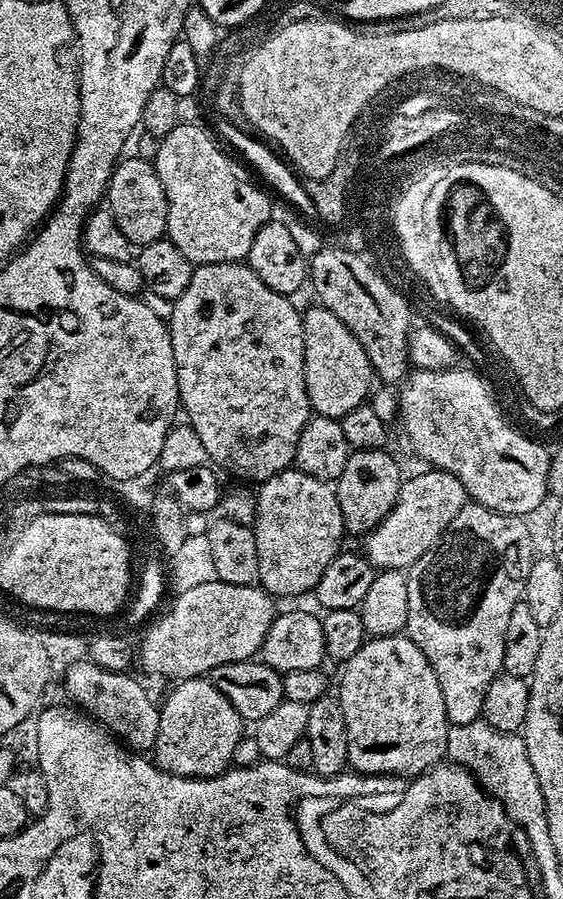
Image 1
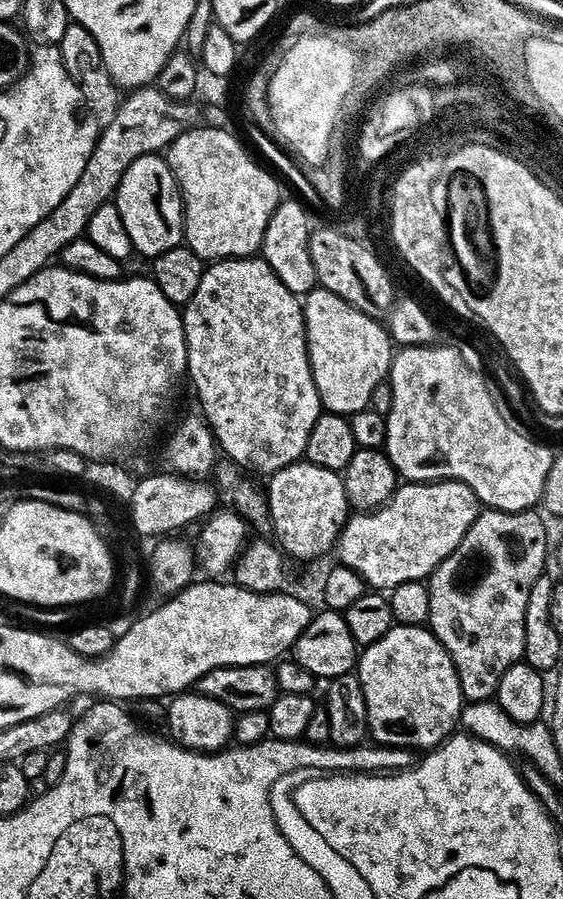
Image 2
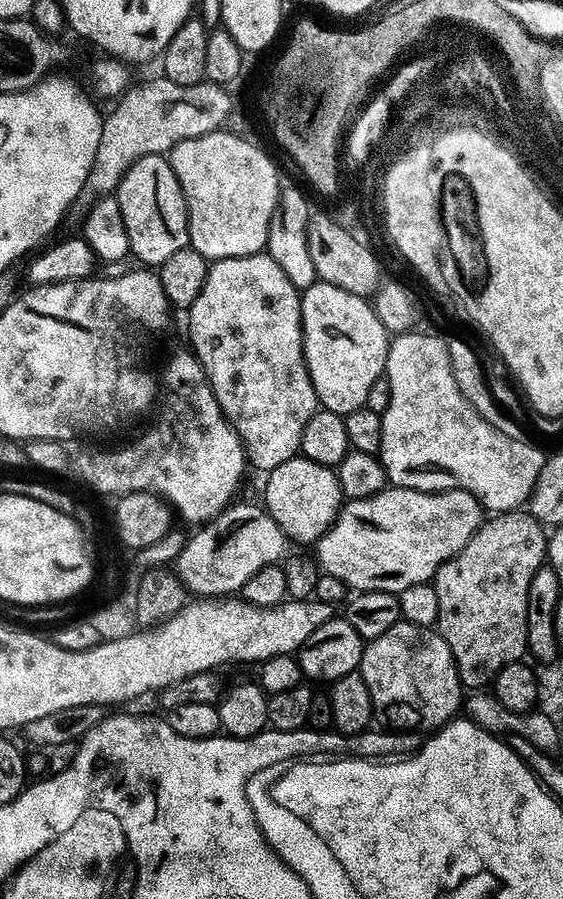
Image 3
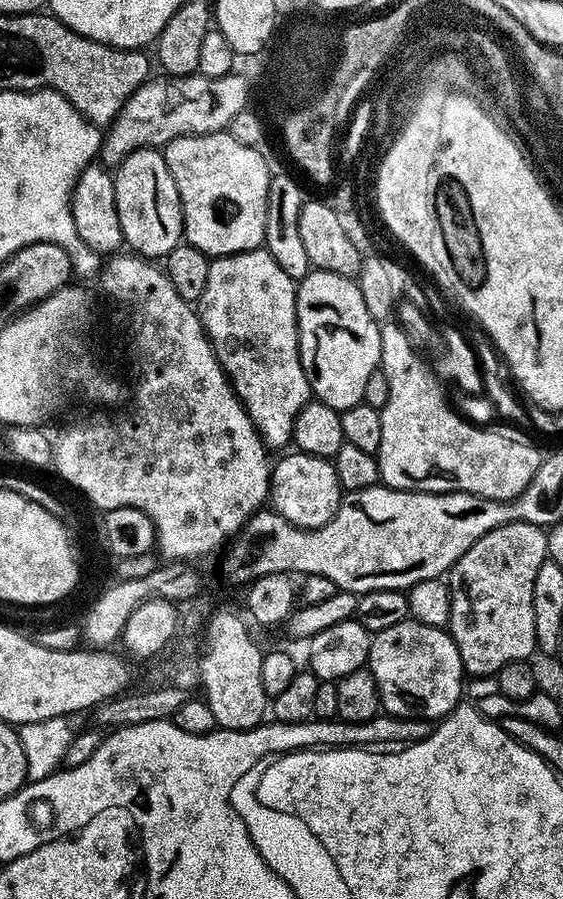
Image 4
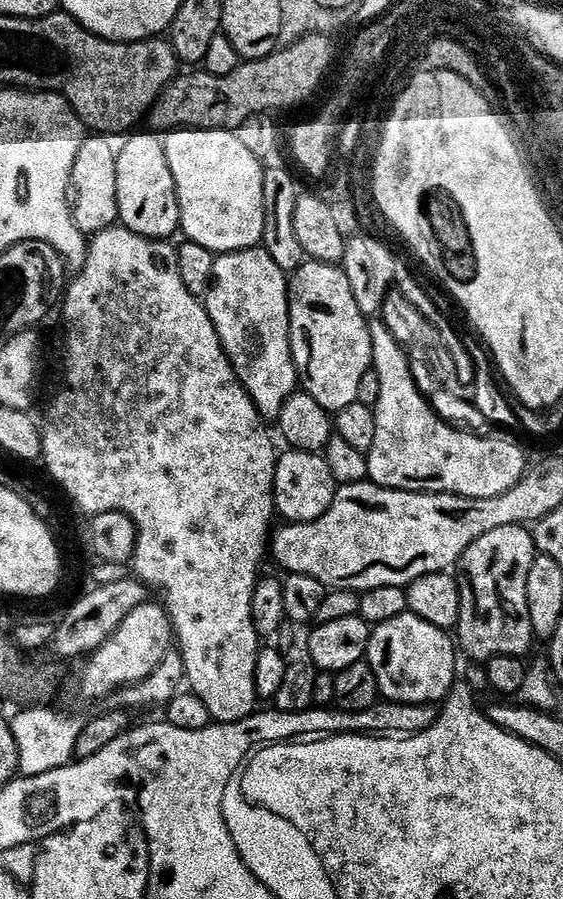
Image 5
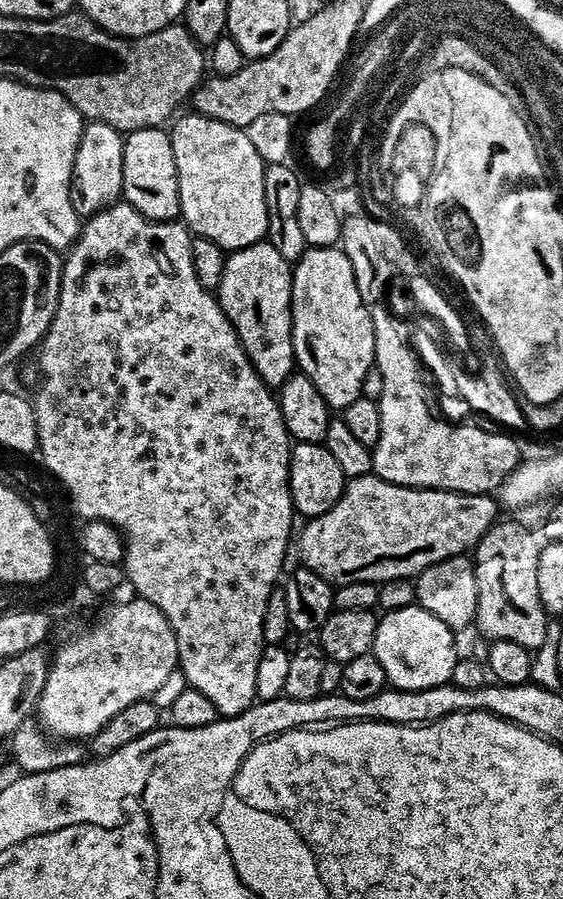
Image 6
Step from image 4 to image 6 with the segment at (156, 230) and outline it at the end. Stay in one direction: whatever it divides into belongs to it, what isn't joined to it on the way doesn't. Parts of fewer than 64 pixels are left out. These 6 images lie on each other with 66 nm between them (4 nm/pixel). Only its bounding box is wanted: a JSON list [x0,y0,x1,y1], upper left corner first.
[123,128,181,224]

